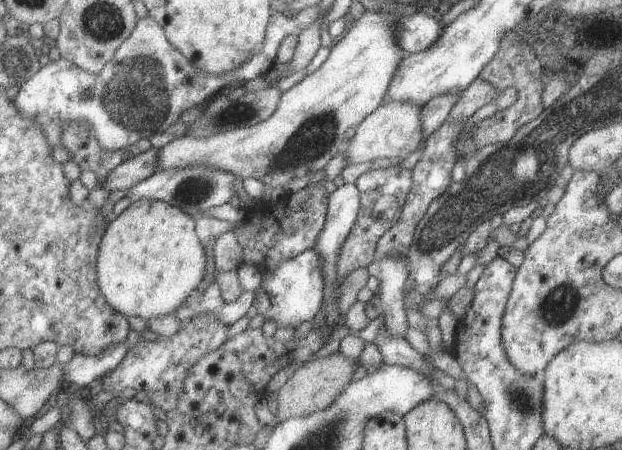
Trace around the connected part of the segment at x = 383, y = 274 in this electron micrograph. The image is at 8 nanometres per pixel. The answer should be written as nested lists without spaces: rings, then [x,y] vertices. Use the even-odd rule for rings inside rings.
[[[392,255],[371,261],[365,270],[379,281],[377,295],[385,315],[384,330],[391,337],[404,338],[409,327],[403,306],[407,264],[400,257]]]

